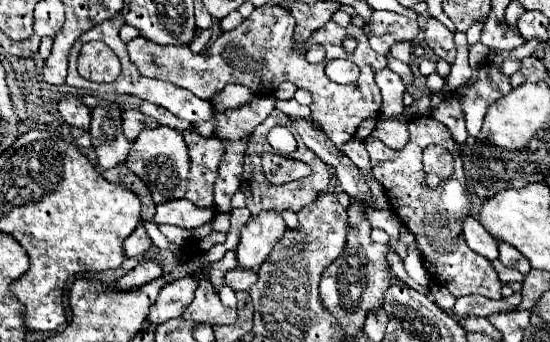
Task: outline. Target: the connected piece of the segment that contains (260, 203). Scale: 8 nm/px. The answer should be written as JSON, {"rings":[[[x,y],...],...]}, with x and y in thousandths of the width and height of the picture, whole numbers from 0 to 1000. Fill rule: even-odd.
{"rings":[[[496,322],[496,327],[485,339],[485,351],[464,374],[464,386],[460,386],[460,398],[456,398],[456,409],[453,409],[449,450],[445,450],[445,485],[442,485],[445,497],[442,497],[442,538],[438,538],[438,556],[442,556],[445,573],[449,573],[449,608],[456,614],[460,632],[471,626],[475,614],[500,614],[500,620],[511,626],[515,614],[525,608],[525,614],[533,614],[533,620],[544,620],[551,602],[565,596],[565,591],[576,579],[576,567],[591,561],[600,532],[596,485],[582,462],[576,462],[576,456],[547,415],[547,404],[540,398],[544,433],[529,447],[527,459],[536,462],[536,468],[555,468],[555,474],[565,485],[565,515],[513,541],[489,538],[489,532],[482,526],[482,515],[478,515],[478,497],[475,497],[475,456],[487,444],[498,444],[496,433],[489,427],[489,415],[485,415],[485,386],[489,386],[496,368],[518,368],[518,374],[533,380],[529,351],[525,351],[515,327]]]}

